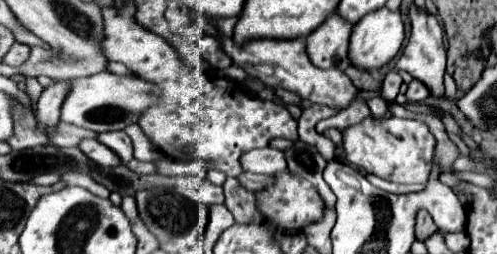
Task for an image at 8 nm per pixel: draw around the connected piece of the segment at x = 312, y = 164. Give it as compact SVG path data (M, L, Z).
M295 141L295 145L289 151L285 151L285 155L287 155L289 171L293 175L299 175L301 179L309 181L317 189L323 203L327 207L333 207L335 205L335 195L323 179L325 159L321 159L321 155L313 147L305 145L303 141Z

